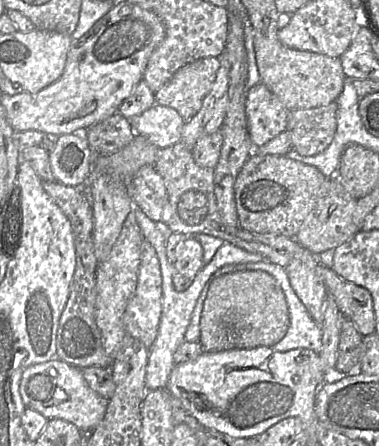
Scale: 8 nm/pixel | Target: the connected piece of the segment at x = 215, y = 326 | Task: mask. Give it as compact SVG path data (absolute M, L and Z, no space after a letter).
M237 271L219 277L210 286L201 314L199 343L206 353L273 347L288 327L288 306L275 278L264 271Z

